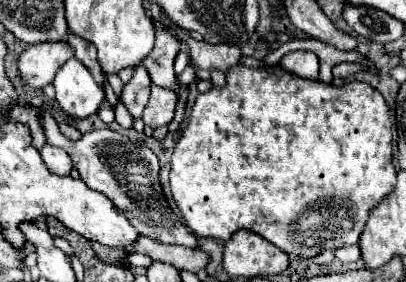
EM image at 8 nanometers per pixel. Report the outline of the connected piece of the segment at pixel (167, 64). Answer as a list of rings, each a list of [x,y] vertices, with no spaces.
[[[156,25],[156,45],[142,63],[148,69],[154,85],[168,87],[176,91],[178,95],[178,107],[176,107],[174,119],[168,123],[168,133],[176,133],[180,129],[180,123],[184,119],[186,99],[188,99],[188,87],[180,85],[174,75],[174,59],[178,55],[178,47],[180,47],[180,41],[172,37],[168,31],[160,29],[160,25]]]

